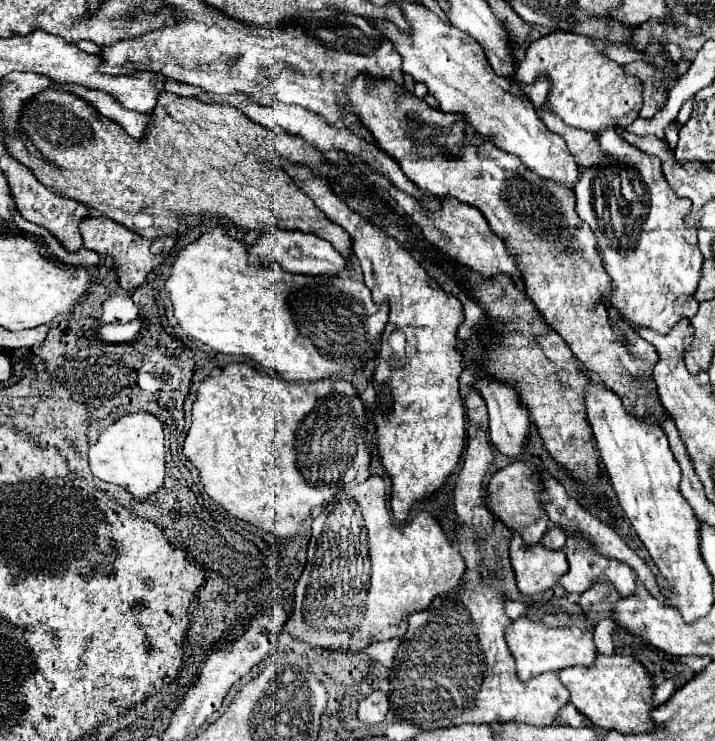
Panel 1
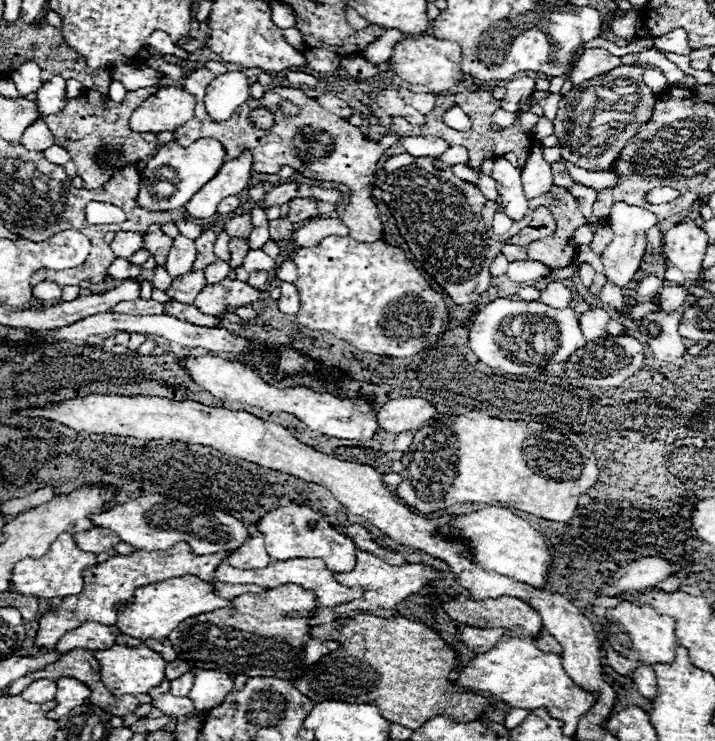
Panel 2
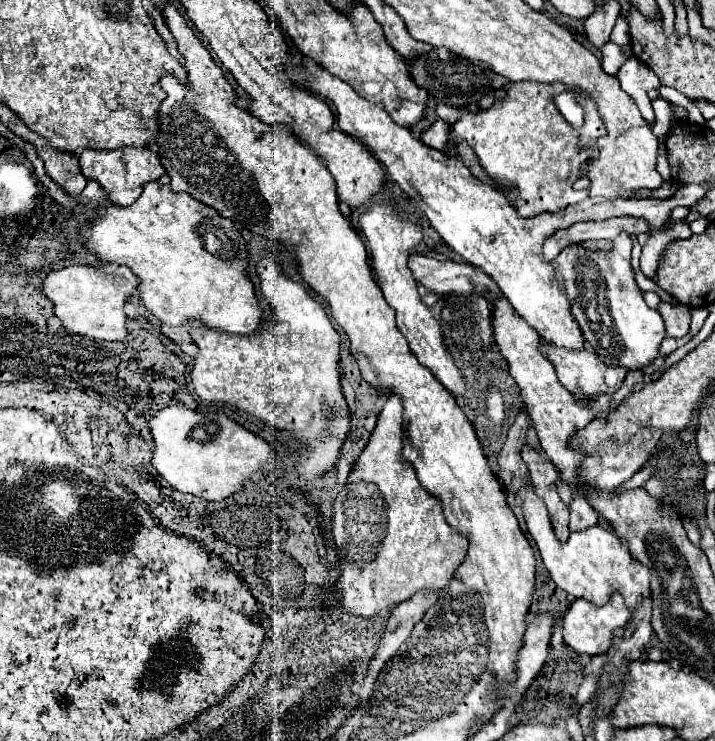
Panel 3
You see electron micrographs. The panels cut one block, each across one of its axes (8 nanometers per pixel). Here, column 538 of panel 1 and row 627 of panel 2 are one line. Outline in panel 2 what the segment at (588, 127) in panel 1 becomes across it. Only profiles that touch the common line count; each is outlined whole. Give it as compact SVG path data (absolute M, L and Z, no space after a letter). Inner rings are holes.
M184 542L176 544L168 552L138 550L138 552L130 554L130 556L124 556L124 554L110 556L106 562L96 564L92 568L86 568L82 572L82 576L84 576L84 590L80 594L62 598L60 606L56 606L54 610L48 610L40 618L40 626L38 626L38 634L36 634L34 646L40 652L52 652L52 650L56 650L54 646L66 634L66 630L74 630L74 628L82 626L88 620L90 622L100 622L104 626L114 626L116 618L118 618L118 604L126 602L126 600L132 600L136 588L140 588L140 586L164 582L168 578L178 578L178 576L186 576L186 574L198 576L204 582L212 582L214 570L218 568L218 564L224 558L226 558L224 552L206 554L206 556L194 556L190 552L188 544L184 544Z

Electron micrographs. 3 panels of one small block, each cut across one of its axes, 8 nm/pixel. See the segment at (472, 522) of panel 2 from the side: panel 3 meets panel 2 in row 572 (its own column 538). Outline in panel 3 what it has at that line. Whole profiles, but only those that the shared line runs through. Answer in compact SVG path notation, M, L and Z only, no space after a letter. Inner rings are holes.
M526 478L526 486L524 486L522 508L524 508L528 532L534 538L534 542L538 544L544 566L550 572L550 576L558 588L562 588L564 592L568 592L574 598L584 598L596 606L608 602L612 592L620 592L628 604L630 612L634 612L644 598L650 598L650 570L646 566L642 566L640 562L632 560L632 556L628 552L628 544L624 540L620 540L614 532L610 532L602 526L592 526L588 530L572 532L566 544L558 542L558 538L554 536L550 518L548 518L548 510L544 506L544 502L536 496L528 478Z

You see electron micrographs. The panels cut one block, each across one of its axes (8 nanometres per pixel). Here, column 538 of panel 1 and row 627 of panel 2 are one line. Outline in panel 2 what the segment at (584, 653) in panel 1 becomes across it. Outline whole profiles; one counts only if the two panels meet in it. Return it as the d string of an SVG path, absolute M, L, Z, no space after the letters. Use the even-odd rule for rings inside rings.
M620 600L614 608L606 610L606 628L598 634L600 648L606 652L608 664L618 674L632 674L634 668L642 664L658 664L658 662L674 662L676 652L676 622L674 618L664 618L652 606L638 606L628 600Z

